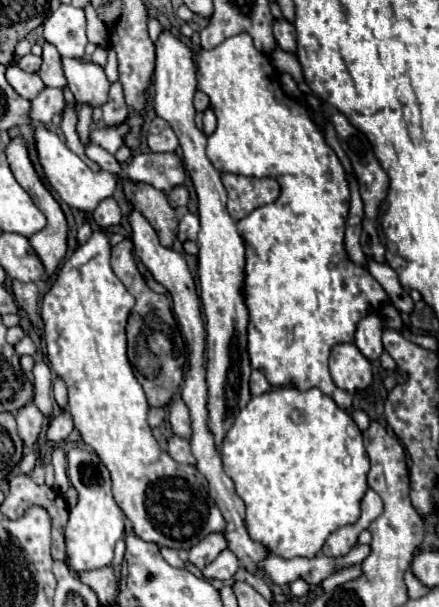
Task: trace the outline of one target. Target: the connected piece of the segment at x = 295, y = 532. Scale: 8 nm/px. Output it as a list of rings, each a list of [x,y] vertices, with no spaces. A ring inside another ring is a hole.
[[[282,387],[252,397],[250,403],[238,413],[232,429],[222,441],[222,461],[224,471],[234,481],[236,493],[246,503],[246,523],[250,537],[264,545],[272,555],[284,559],[312,559],[324,547],[324,541],[332,531],[348,523],[356,523],[360,517],[360,499],[368,489],[366,475],[370,469],[362,433],[356,427],[352,415],[342,411],[332,397],[316,387],[304,393],[296,391],[294,387]],[[292,409],[300,412],[300,423],[290,419]]]

